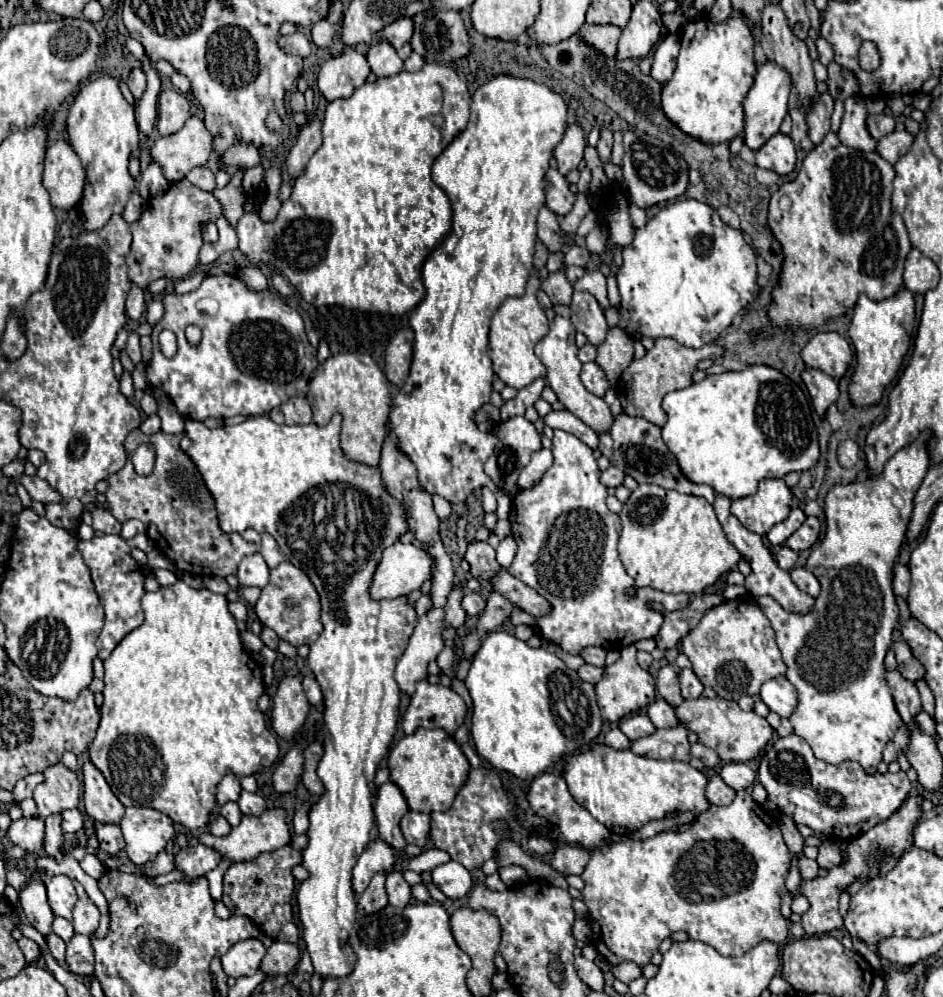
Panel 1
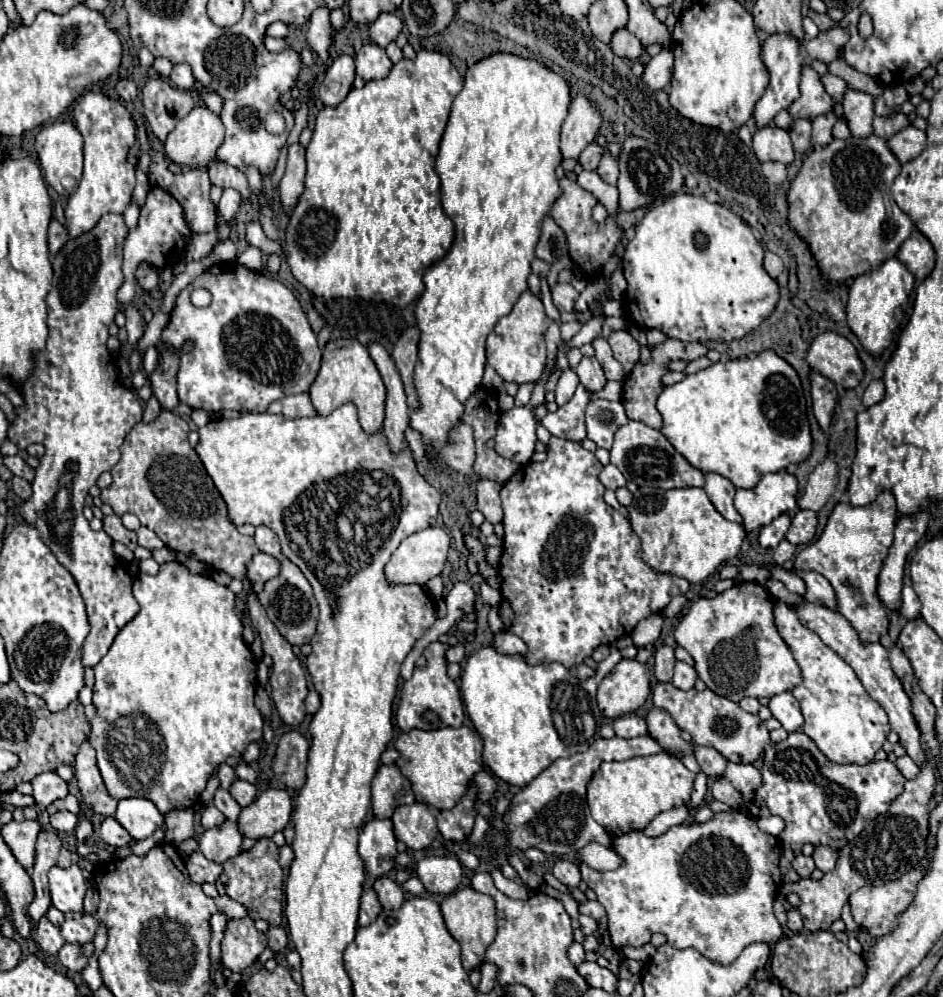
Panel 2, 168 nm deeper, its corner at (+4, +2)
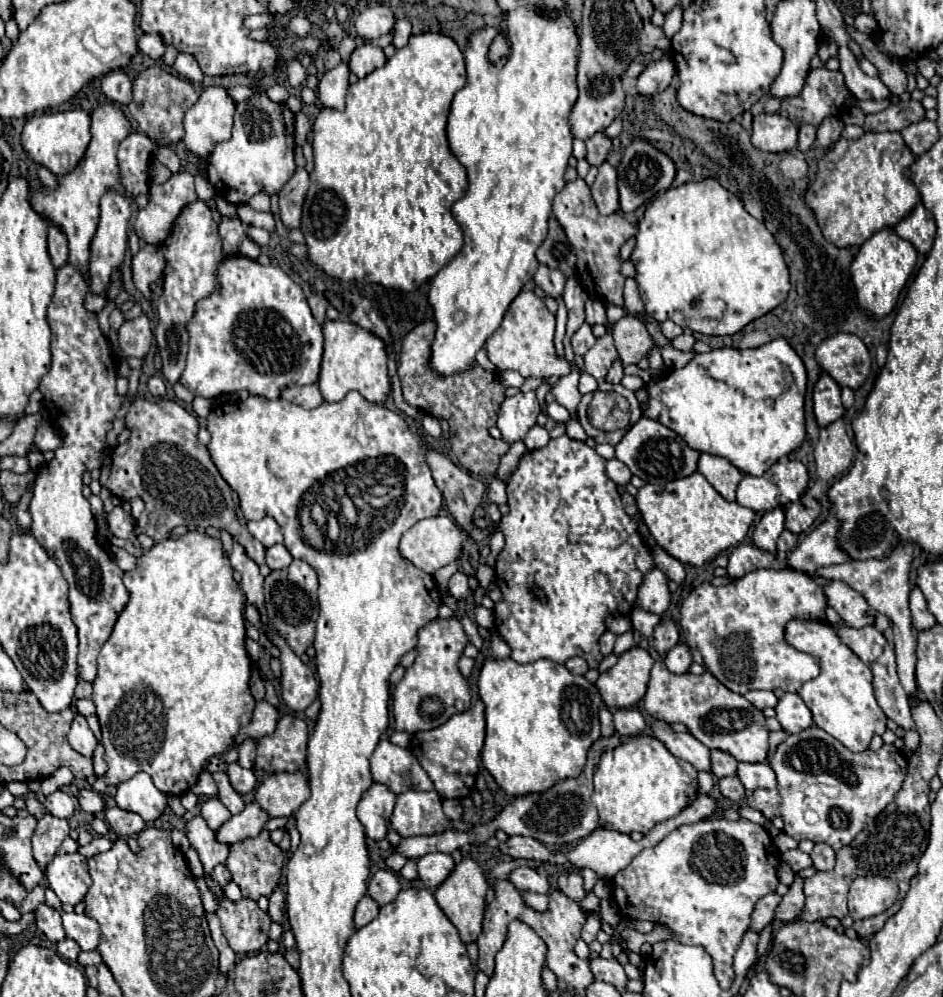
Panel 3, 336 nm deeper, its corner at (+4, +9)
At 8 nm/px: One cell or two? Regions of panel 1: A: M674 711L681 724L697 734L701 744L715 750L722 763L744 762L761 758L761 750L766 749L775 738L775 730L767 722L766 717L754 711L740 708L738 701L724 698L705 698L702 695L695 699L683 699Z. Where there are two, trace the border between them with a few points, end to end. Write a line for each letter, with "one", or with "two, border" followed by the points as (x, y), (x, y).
A: one

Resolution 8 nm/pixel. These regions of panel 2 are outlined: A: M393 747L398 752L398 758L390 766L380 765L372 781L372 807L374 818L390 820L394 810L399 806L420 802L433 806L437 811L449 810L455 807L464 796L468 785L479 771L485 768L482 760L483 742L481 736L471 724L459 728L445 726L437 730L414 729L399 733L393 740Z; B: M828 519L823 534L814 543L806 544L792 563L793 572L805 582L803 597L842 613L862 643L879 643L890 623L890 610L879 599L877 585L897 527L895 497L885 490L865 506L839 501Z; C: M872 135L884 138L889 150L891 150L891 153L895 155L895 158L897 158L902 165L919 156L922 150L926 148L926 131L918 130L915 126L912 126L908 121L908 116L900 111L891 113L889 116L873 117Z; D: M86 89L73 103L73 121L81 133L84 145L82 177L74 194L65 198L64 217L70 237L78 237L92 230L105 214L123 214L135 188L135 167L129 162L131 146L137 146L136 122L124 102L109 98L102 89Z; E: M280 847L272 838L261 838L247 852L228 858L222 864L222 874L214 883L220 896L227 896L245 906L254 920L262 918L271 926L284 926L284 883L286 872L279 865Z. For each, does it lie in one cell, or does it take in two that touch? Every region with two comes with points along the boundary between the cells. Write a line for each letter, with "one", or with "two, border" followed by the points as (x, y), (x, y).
A: two, border (394, 764), (410, 783), (415, 801)
B: two, border (793, 569), (807, 569), (820, 573), (833, 588), (836, 608)
C: two, border (910, 124), (895, 132), (886, 141)
D: one
E: one

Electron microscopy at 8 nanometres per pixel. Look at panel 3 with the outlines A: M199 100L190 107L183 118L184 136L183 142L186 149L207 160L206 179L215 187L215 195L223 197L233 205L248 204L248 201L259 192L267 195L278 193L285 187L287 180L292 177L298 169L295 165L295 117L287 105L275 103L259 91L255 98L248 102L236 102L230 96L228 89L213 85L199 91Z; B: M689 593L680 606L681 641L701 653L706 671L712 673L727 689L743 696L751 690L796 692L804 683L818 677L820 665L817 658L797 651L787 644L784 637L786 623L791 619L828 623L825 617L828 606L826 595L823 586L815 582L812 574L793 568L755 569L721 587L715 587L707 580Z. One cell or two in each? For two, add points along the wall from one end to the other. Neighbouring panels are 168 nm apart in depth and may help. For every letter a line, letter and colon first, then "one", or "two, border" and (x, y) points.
A: two, border (237, 103), (235, 105), (231, 136), (219, 142), (206, 159)
B: one

